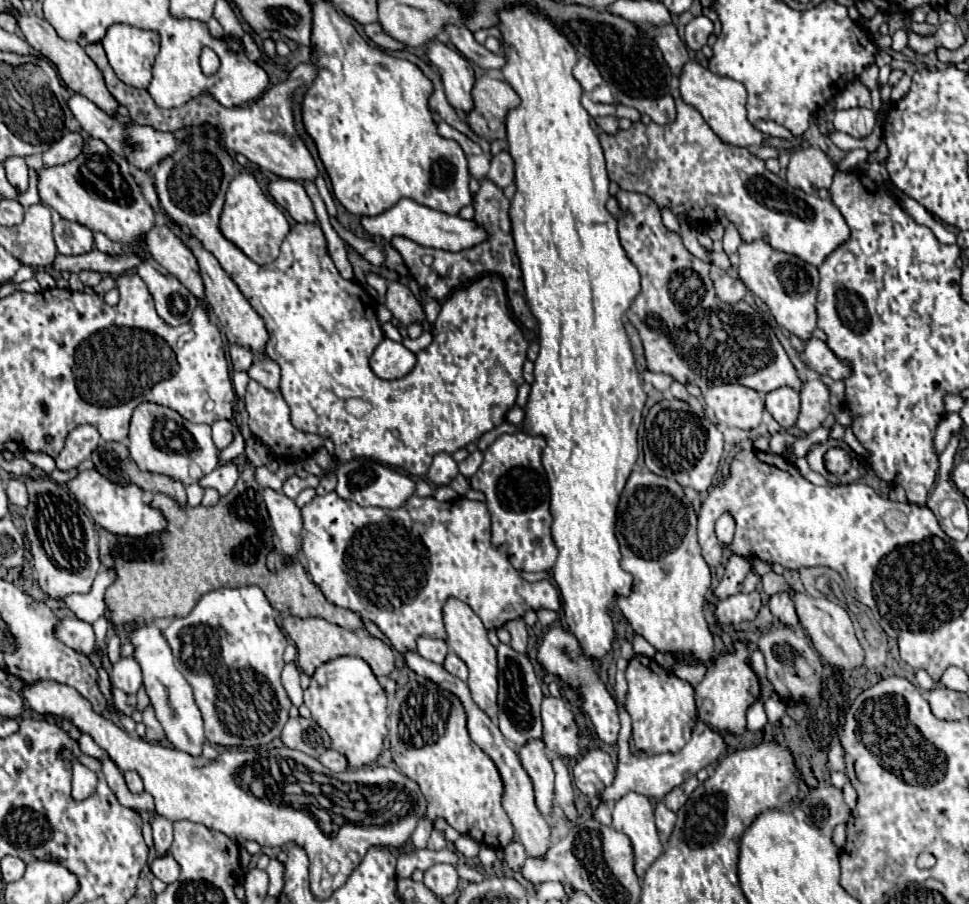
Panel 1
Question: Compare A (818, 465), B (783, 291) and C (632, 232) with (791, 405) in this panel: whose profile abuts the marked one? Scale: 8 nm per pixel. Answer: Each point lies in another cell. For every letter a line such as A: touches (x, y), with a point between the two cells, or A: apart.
A: apart
B: apart
C: touches (783, 386)

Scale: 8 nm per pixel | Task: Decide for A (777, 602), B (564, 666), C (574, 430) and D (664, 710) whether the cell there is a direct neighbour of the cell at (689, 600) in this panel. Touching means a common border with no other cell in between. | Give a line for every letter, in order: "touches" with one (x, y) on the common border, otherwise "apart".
A: apart
B: apart
C: touches (618, 541)
D: touches (680, 678)

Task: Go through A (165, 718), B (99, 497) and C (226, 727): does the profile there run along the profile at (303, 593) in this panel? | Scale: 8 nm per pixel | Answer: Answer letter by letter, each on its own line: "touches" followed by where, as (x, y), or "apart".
A: touches (142, 624)
B: touches (145, 536)
C: touches (229, 587)

